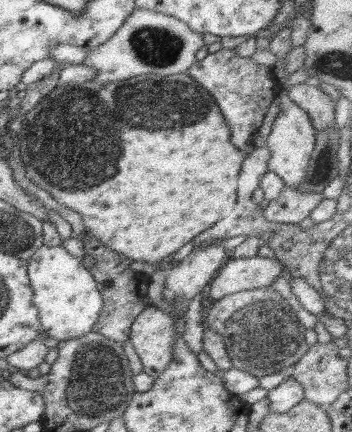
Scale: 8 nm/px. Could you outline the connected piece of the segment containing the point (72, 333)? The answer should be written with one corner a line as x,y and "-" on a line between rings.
42,244
28,260
27,267
28,279
30,288
34,292
32,304
38,308
38,318
46,335
50,337
53,343
61,342
68,339
76,339
82,335
93,331
96,321
100,318
104,301
102,294
98,289
98,284
94,276
88,271
87,267
75,255
70,255
61,245
56,247
48,247

